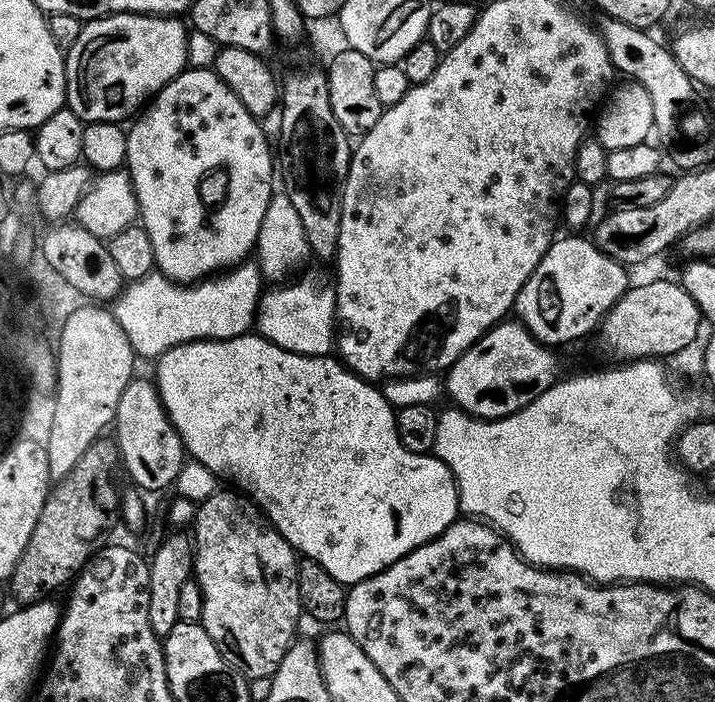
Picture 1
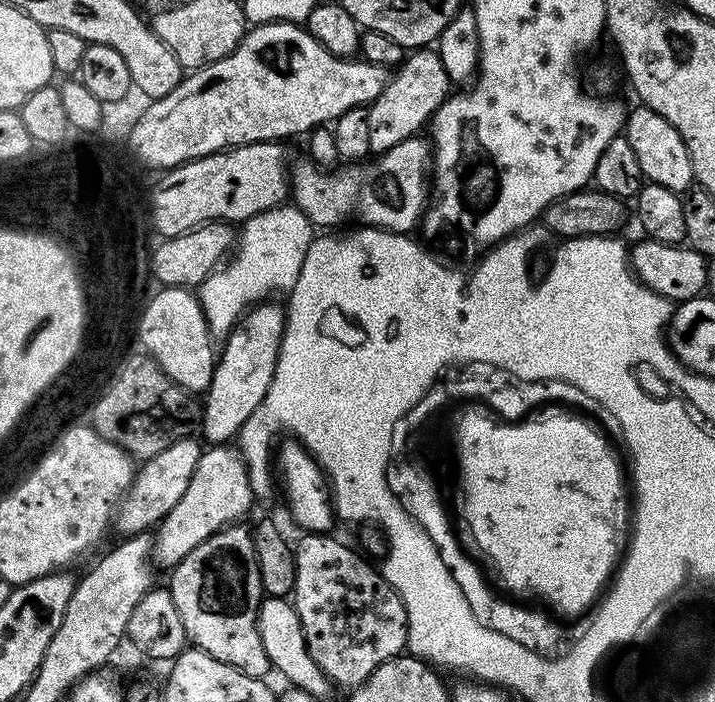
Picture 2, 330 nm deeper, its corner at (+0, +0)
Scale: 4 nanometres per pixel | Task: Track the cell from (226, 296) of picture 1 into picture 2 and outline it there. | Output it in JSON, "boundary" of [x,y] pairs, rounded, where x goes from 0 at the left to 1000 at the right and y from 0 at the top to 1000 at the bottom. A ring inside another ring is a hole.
{"boundary":[[[408,291],[375,296],[340,315],[337,325],[324,366],[297,387],[277,412],[283,444],[295,477],[302,481],[317,480],[348,437],[376,426],[383,416],[407,415],[439,340],[439,321]]]}

